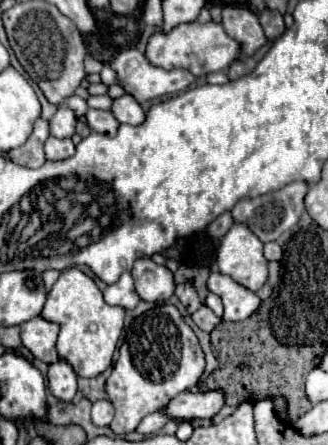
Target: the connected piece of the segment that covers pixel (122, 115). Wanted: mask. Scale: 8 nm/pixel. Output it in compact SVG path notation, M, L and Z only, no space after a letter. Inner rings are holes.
M123 95L113 103L113 115L119 123L141 125L145 121L145 109L133 95Z

